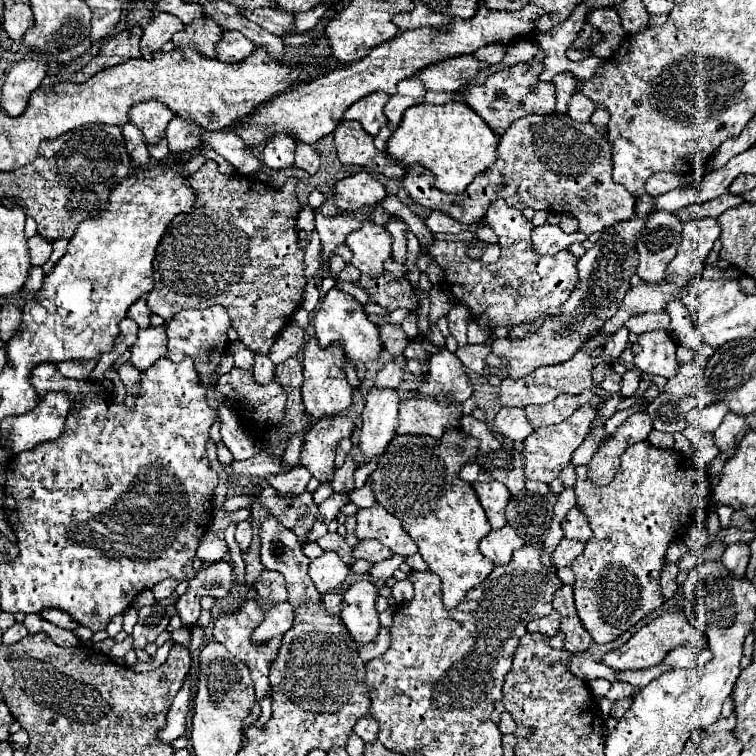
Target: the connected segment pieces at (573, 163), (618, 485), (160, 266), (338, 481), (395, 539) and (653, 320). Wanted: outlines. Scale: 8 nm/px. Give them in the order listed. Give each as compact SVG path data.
M560 113L530 115L530 117L516 121L500 137L496 155L498 157L492 163L492 167L484 175L478 175L466 187L466 191L460 195L444 195L442 191L432 187L432 177L428 175L428 171L424 171L424 167L412 167L412 171L408 171L408 175L404 177L404 189L410 193L410 197L416 203L420 203L428 209L442 211L448 217L452 217L460 223L466 223L466 225L482 221L488 205L494 203L496 199L504 199L510 207L516 207L520 211L526 207L532 207L536 211L544 209L544 211L552 211L552 213L568 213L578 219L580 231L584 235L604 231L606 227L612 227L620 221L628 221L636 215L634 213L636 197L630 195L622 185L618 185L612 179L612 145L608 143L606 137L596 133L592 123L572 123L572 119L568 115L560 115Z
M640 441L624 451L620 471L610 485L598 487L584 479L574 485L574 491L578 499L576 507L580 507L588 515L590 527L594 531L592 537L586 541L584 553L578 555L578 559L570 565L576 575L576 609L584 629L592 635L592 639L596 643L610 643L664 603L660 591L664 553L670 541L678 539L682 533L686 535L692 529L692 525L696 523L698 509L708 509L708 475L700 475L694 463L680 453L672 449L658 449L648 441Z
M206 161L190 177L190 185L198 197L196 211L172 219L156 249L156 285L146 297L150 311L170 321L180 309L204 309L206 305L222 305L230 311L232 327L236 327L240 341L252 353L268 355L280 331L292 323L290 317L300 307L306 287L304 251L298 247L296 229L296 217L303 205L295 197L296 183L298 179L290 177L284 187L274 189L252 177L226 177L218 171L218 165L214 161Z
M348 455L346 463L340 469L336 469L336 473L334 473L334 479L332 479L334 493L348 493L348 491L354 489L354 471L356 471L356 467L358 467L358 463L354 461L352 455Z
M374 503L368 509L358 509L356 519L358 519L358 525L356 525L354 537L378 539L382 545L390 547L396 555L402 555L402 557L410 557L418 551L416 543L402 529L400 521L394 515L388 515L388 511L384 511L384 507L380 507L378 503Z
M640 313L640 315L634 315L630 317L624 327L630 331L630 333L646 333L646 331L656 331L656 329L668 329L670 325L670 317L668 313Z

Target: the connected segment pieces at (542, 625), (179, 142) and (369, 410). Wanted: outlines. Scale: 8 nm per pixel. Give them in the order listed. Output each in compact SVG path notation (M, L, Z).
M556 611L528 623L528 633L540 633L546 637L554 637L558 631L560 631L560 615Z
M178 115L168 123L166 135L168 135L168 145L172 153L198 149L202 145L202 139L200 139L202 129L192 119L184 119Z
M372 385L366 397L366 407L362 411L362 435L360 449L366 461L376 459L384 453L390 439L396 435L396 411L398 411L398 391L390 387Z

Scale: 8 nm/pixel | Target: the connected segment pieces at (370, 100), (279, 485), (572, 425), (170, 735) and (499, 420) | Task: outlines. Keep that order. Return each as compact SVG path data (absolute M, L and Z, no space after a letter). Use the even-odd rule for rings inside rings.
M384 93L366 95L364 99L360 99L360 103L354 103L352 107L348 107L348 111L344 113L344 119L354 119L364 127L368 135L376 135L382 129L382 119L386 121L384 105L388 103L388 99L390 95L384 95Z
M294 467L292 471L286 471L284 475L272 475L268 477L268 485L274 487L278 493L286 495L300 495L306 491L306 485L310 481L310 471L302 467Z
M584 405L580 407L580 411L574 411L574 415L570 419L566 419L564 423L558 425L548 425L548 427L540 427L536 429L526 441L524 441L524 465L526 465L526 477L528 479L536 479L542 483L550 483L554 481L560 471L570 463L572 453L576 451L576 447L584 441L584 437L590 431L590 425L596 417L596 409L592 405Z
M190 677L184 681L182 689L178 691L170 711L168 711L168 719L164 729L158 733L158 741L162 743L172 743L174 739L182 737L186 731L186 713L188 713L188 705L190 705Z
M504 407L494 417L494 429L512 441L524 441L534 431L526 411L520 407Z

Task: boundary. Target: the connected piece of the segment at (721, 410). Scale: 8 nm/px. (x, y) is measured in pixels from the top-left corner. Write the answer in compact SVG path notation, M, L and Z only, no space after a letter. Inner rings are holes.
M714 401L710 405L700 405L700 407L694 407L686 419L688 419L688 425L692 427L698 427L702 431L716 431L716 427L722 423L724 415L728 413L728 405L724 401Z

